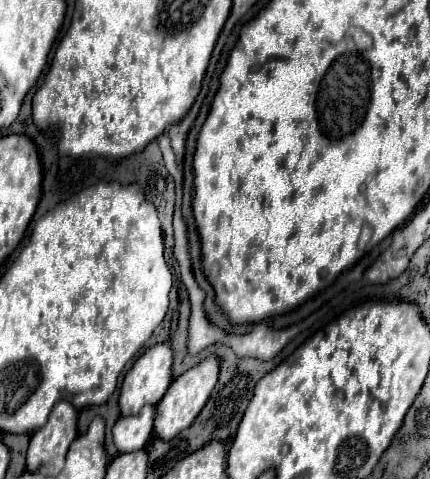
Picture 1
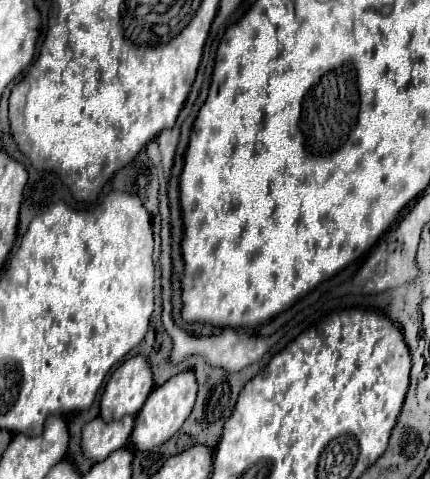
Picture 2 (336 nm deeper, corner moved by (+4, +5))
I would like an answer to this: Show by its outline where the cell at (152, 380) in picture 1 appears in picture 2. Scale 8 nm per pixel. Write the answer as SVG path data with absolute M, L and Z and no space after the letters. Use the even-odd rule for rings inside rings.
M136 355L126 359L108 379L102 401L100 417L112 421L112 417L122 417L124 413L136 415L154 389L152 369L146 355Z

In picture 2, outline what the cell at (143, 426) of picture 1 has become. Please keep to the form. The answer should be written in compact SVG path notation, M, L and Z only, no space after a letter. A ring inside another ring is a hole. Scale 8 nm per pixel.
M124 415L106 423L102 417L92 419L82 429L82 449L92 461L102 461L112 451L128 445L134 429L134 415Z

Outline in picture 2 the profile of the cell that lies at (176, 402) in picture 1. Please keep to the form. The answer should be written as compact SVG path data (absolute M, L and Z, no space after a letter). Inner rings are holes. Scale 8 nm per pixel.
M192 371L178 373L172 379L168 379L164 385L156 387L146 399L140 413L136 415L136 429L132 433L132 445L144 451L144 449L154 449L162 445L164 441L168 441L188 419L188 413L192 411L192 405L196 401L196 391L198 391L198 383Z

